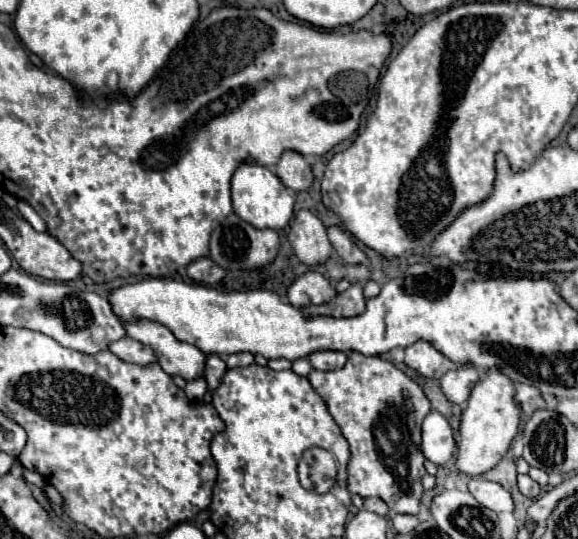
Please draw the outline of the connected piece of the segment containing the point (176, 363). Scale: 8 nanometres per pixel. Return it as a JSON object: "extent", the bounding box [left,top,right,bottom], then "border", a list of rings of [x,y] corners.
{"extent":[125,321,207,381],"border":[[[135,321],[125,325],[125,329],[131,339],[153,347],[165,373],[179,375],[185,381],[203,377],[203,361],[207,361],[207,355],[195,345],[177,341],[163,325],[153,321]]]}

